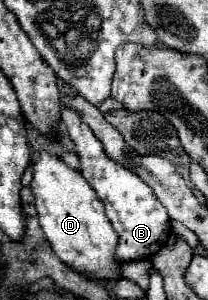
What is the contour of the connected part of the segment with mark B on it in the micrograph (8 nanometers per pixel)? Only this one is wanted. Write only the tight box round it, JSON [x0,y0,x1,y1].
[62,106,170,262]

